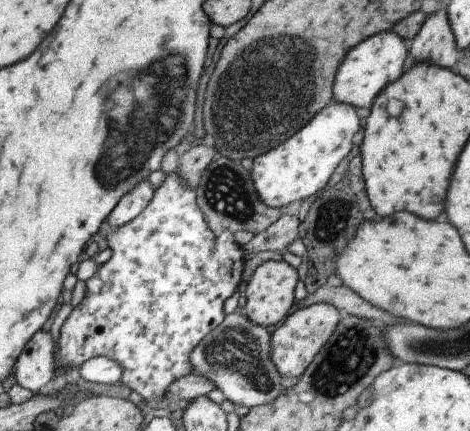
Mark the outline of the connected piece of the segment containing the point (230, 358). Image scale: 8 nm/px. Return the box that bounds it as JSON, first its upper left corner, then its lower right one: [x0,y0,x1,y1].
[191,312,285,408]

